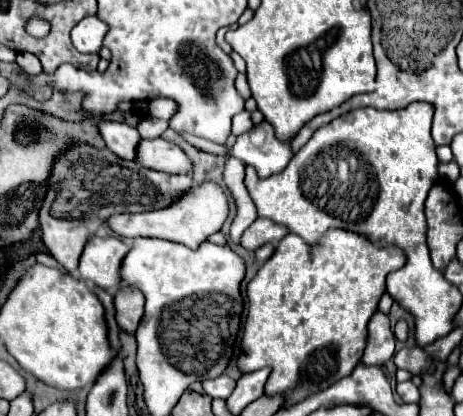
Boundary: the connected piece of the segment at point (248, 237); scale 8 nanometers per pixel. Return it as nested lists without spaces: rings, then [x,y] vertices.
[[[257,218],[245,230],[245,234],[241,238],[241,246],[245,246],[247,250],[257,250],[259,246],[263,246],[267,242],[279,242],[287,234],[289,234],[289,230],[285,226],[279,226],[273,220],[267,220],[267,218]]]

